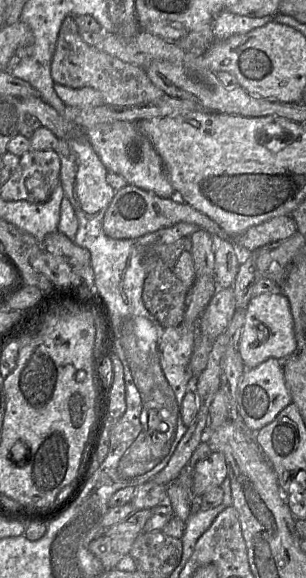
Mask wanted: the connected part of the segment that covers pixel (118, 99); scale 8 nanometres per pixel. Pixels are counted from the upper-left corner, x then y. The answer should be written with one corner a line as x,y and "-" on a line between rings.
67,16
61,24
50,72
55,83
74,89
91,87
99,91
106,105
139,105
152,102
165,94
152,83
143,68
125,63
86,44
79,35
73,16

